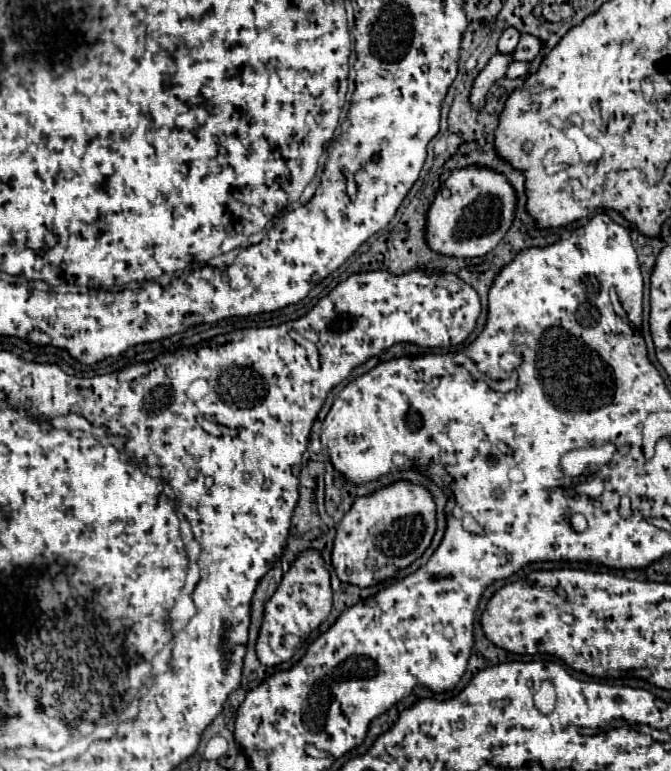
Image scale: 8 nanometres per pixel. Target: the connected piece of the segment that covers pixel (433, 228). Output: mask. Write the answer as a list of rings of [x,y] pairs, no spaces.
[[[467,167],[451,173],[427,211],[425,243],[429,249],[449,257],[487,255],[509,231],[515,213],[515,191],[507,179],[485,167]]]

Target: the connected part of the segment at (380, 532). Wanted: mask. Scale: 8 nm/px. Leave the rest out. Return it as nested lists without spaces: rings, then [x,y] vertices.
[[[395,481],[371,495],[357,497],[349,513],[341,519],[333,542],[333,567],[341,581],[369,587],[374,583],[375,569],[383,563],[397,563],[405,569],[419,559],[429,547],[437,529],[437,509],[431,491],[411,481]]]

